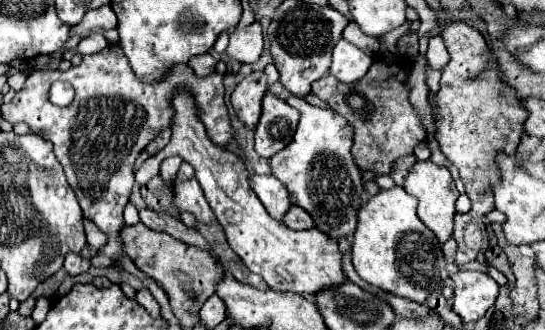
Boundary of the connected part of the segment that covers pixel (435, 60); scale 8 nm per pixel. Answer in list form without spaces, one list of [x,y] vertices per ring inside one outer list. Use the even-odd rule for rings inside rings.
[[[432,37],[432,39],[430,39],[426,59],[428,59],[428,63],[430,63],[434,69],[438,69],[438,71],[448,63],[450,57],[448,57],[448,51],[446,51],[446,47],[444,47],[444,43],[442,43],[440,37]]]

